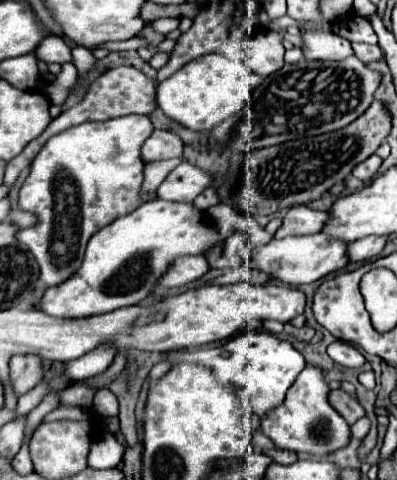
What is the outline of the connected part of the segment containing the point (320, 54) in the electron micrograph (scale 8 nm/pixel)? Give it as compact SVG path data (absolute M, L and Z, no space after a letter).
M304 32L304 56L308 60L342 60L354 54L352 44L336 34L324 32Z

